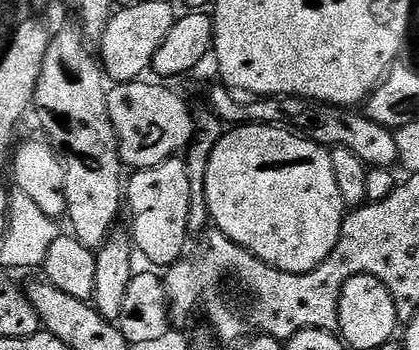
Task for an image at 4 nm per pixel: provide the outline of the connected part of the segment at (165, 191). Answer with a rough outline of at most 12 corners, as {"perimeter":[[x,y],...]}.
{"perimeter":[[179,158],[136,171],[132,241],[159,270],[184,257],[191,205]]}

